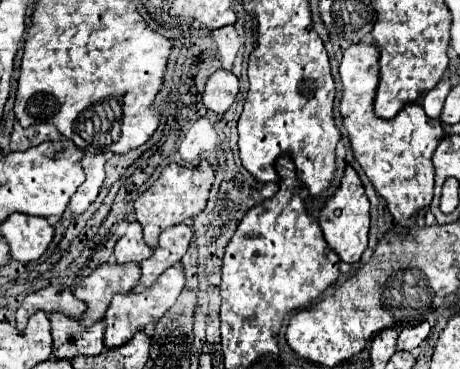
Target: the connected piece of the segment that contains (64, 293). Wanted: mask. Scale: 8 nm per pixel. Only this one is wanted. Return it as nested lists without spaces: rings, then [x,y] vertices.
[[[65,284],[47,286],[47,288],[41,288],[41,290],[25,296],[25,300],[21,302],[21,306],[17,310],[17,330],[23,332],[29,316],[35,314],[37,310],[43,310],[47,314],[63,312],[67,316],[81,318],[85,308],[87,308],[87,304],[83,300],[79,300],[69,286],[65,286]]]

